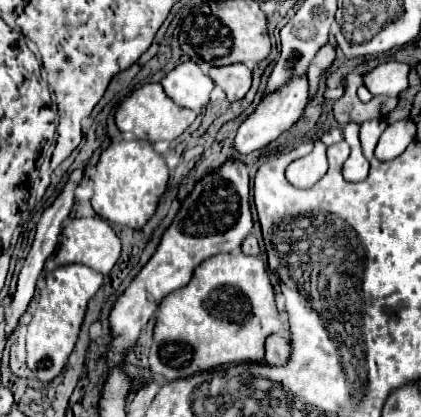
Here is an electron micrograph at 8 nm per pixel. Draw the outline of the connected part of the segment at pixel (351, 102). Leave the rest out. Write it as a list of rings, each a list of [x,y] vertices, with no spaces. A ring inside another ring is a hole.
[[[351,72],[343,78],[343,88],[345,88],[345,94],[333,104],[333,114],[335,114],[335,120],[345,126],[347,122],[365,122],[365,120],[373,120],[373,118],[383,118],[387,116],[395,106],[397,106],[397,98],[389,98],[389,104],[387,106],[381,106],[379,98],[373,98],[371,102],[363,104],[359,98],[357,98],[357,88],[363,86],[363,76],[359,76],[357,72]]]

